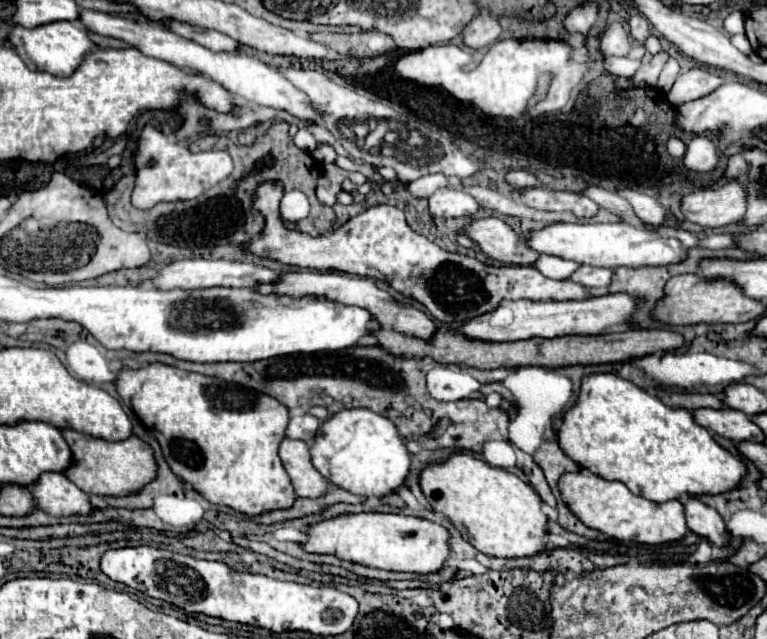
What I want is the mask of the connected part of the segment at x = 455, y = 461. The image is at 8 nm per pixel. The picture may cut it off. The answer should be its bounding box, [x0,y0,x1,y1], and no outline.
[420,454,548,558]

